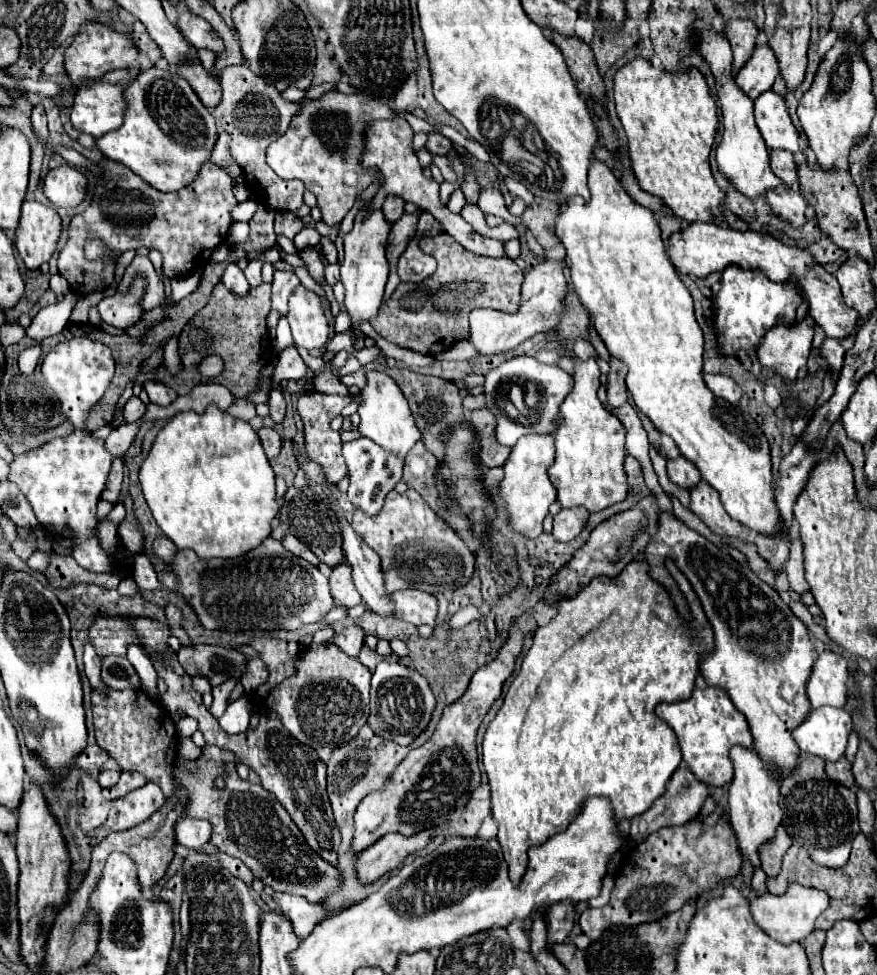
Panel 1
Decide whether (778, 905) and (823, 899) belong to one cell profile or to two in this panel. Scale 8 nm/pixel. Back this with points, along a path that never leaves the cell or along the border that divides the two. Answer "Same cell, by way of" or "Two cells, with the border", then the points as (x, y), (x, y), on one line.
Same cell, by way of (801, 902)

